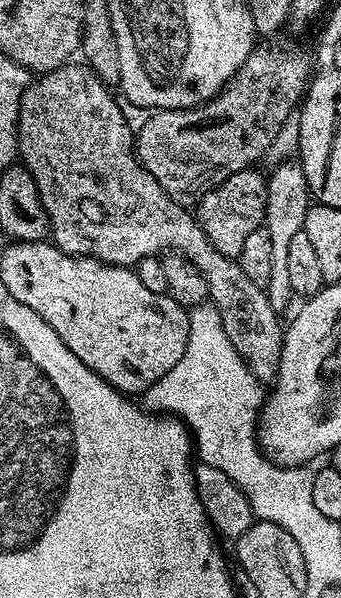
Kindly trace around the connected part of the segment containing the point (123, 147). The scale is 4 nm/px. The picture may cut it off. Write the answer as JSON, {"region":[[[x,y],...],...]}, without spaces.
{"region":[[[68,62],[61,65],[57,70],[36,75],[28,83],[27,89],[24,90],[23,97],[19,103],[19,150],[17,156],[21,161],[22,167],[29,170],[29,174],[37,186],[37,194],[41,194],[43,209],[47,211],[47,217],[51,223],[49,236],[55,247],[63,252],[68,252],[70,256],[91,256],[94,260],[103,260],[107,264],[122,264],[124,266],[134,266],[141,262],[141,258],[159,256],[168,250],[185,257],[189,262],[193,262],[193,266],[197,266],[197,270],[201,270],[201,274],[207,279],[207,295],[210,303],[219,311],[225,334],[229,334],[229,342],[233,342],[233,350],[237,350],[237,354],[241,354],[245,366],[260,382],[274,381],[276,374],[279,372],[281,350],[283,349],[283,334],[285,331],[284,325],[282,323],[279,325],[280,313],[269,302],[266,291],[261,286],[257,286],[257,282],[251,281],[245,275],[245,270],[241,270],[238,259],[221,254],[221,250],[217,250],[217,246],[213,246],[213,242],[209,242],[205,230],[201,230],[198,219],[192,213],[190,216],[187,213],[190,211],[184,205],[176,204],[169,194],[165,194],[165,190],[161,190],[157,178],[153,178],[153,174],[149,174],[149,170],[145,170],[135,156],[136,133],[133,131],[133,128],[127,125],[127,116],[119,109],[120,101],[118,99],[115,101],[111,97],[112,89],[108,85],[102,84],[97,78],[95,71],[87,67],[86,63],[75,63]]]}

